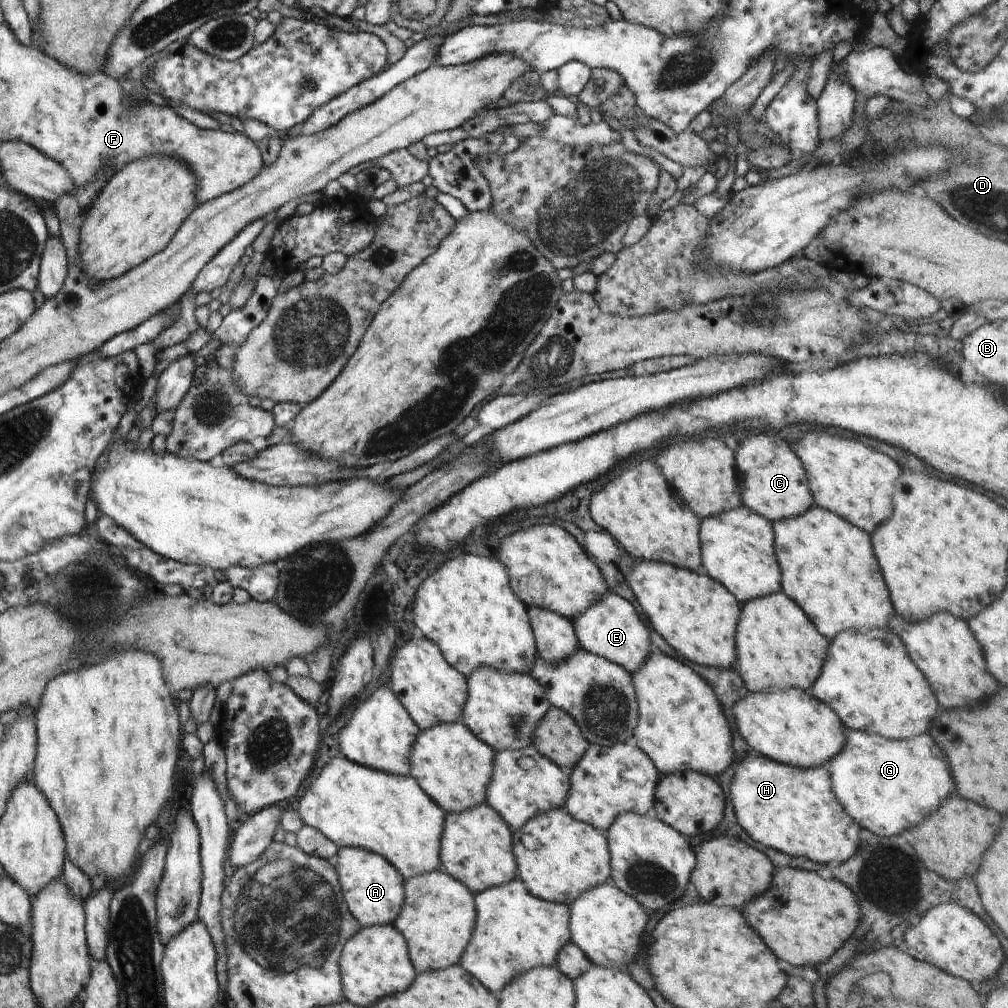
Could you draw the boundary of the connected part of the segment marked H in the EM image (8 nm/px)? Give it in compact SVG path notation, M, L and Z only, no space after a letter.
M748 754L732 768L734 776L730 790L734 812L740 826L750 836L750 843L825 865L842 864L856 854L862 828L845 813L831 790L830 773L826 766L801 769L764 755Z

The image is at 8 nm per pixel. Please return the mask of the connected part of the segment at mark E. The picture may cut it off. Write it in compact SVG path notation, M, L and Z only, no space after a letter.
M608 592L584 614L572 619L572 622L582 650L619 664L631 675L647 661L654 650L650 632L632 603L614 592Z

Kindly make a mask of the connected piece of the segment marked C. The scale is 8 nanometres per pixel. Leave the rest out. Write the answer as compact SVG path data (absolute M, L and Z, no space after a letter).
M766 433L748 436L738 444L734 444L734 440L732 442L735 450L734 469L741 484L743 505L752 512L773 523L800 516L815 505L806 471L790 442Z

